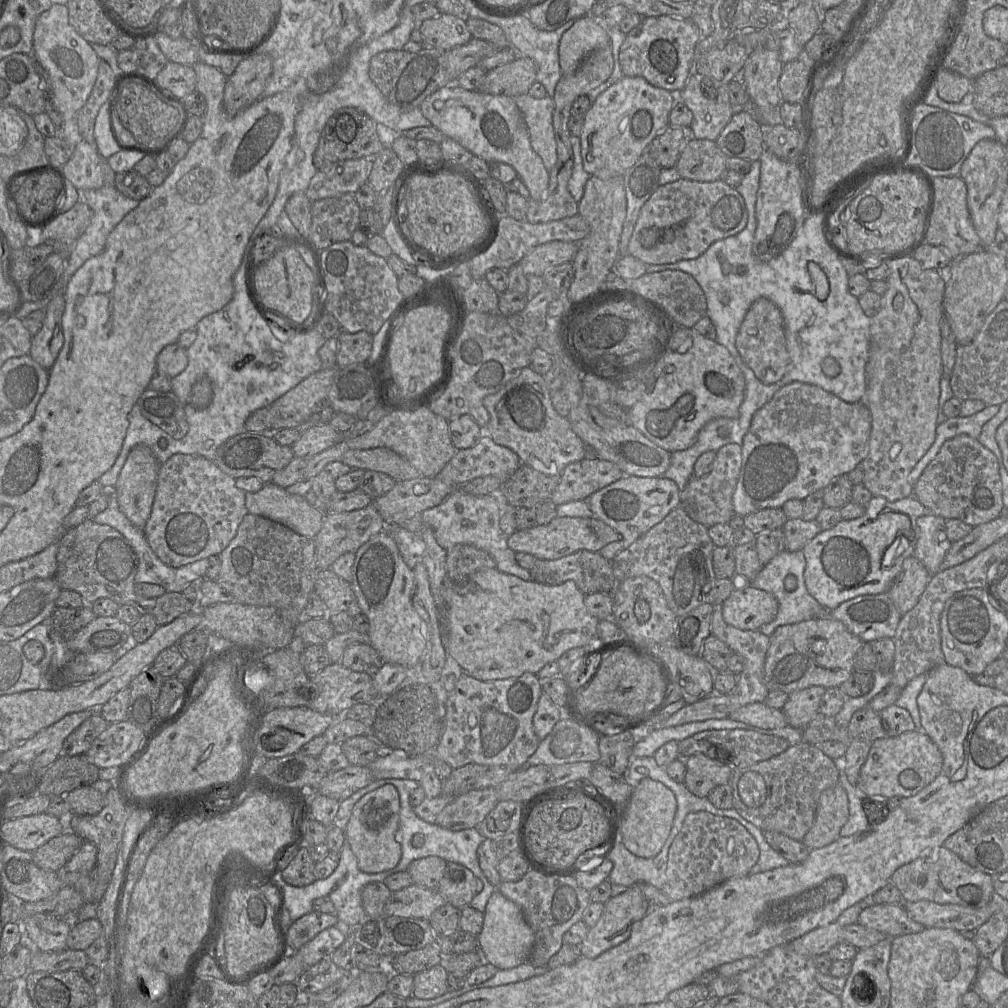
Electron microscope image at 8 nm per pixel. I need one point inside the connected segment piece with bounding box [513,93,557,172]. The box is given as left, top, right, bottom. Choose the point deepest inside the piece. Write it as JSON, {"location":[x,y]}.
{"location":[537,113]}

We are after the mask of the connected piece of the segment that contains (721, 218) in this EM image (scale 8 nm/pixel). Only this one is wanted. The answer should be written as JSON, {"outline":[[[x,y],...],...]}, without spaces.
{"outline":[[[680,178],[659,185],[642,206],[627,254],[646,265],[671,264],[695,259],[715,241],[741,232],[748,220],[748,212],[741,194],[723,178],[712,182],[698,182]]]}

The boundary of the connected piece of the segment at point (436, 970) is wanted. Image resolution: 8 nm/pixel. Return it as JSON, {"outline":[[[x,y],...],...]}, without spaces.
{"outline":[[[444,962],[413,975],[412,996],[422,1000],[439,997],[448,992]]]}

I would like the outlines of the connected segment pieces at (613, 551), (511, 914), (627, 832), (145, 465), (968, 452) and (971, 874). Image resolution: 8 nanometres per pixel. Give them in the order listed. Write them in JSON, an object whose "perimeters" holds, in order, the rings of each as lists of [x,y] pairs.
{"perimeters":[[[[624,476],[596,491],[587,499],[594,517],[621,534],[621,540],[604,546],[599,553],[611,561],[620,551],[628,548],[640,536],[661,522],[670,511],[680,506],[681,491],[671,479],[664,477]]],[[[496,888],[486,905],[483,928],[477,936],[478,950],[485,962],[498,970],[517,967],[528,962],[534,942],[534,932],[525,920],[520,907]]],[[[644,778],[634,788],[628,802],[622,806],[625,808],[625,816],[619,835],[627,850],[641,858],[656,856],[666,842],[673,825],[677,810],[674,793],[663,783]]],[[[138,445],[128,454],[113,495],[120,511],[136,527],[143,529],[155,498],[160,464],[147,446]]],[[[965,434],[943,443],[913,486],[913,496],[930,513],[944,519],[959,519],[972,527],[988,523],[1004,513],[997,458],[978,439]]],[[[944,846],[927,857],[919,857],[899,867],[892,875],[892,882],[902,894],[904,902],[928,900],[938,904],[956,904],[972,908],[986,905],[994,894],[992,876],[964,862]]]]}

